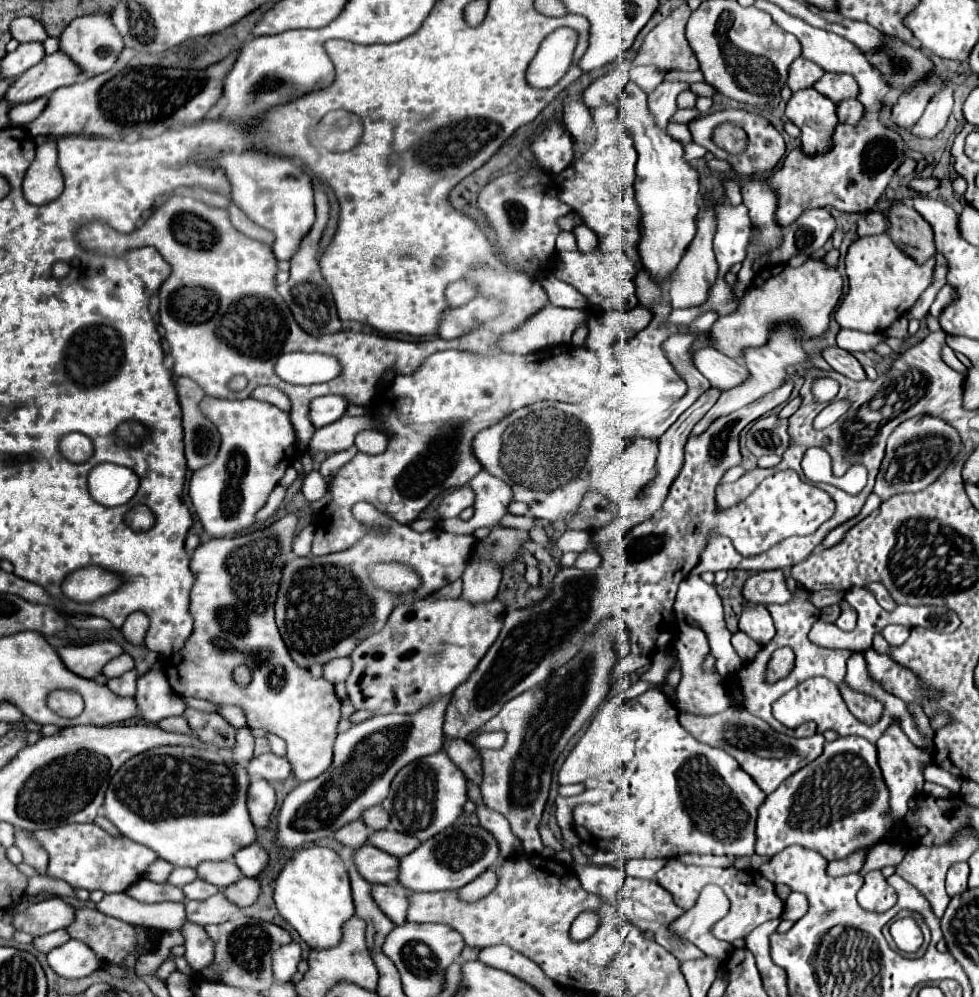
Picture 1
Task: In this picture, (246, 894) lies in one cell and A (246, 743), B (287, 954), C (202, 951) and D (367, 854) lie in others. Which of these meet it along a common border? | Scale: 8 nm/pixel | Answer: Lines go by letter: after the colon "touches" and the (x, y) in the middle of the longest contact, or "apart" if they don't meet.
A: apart
B: apart
C: apart
D: apart

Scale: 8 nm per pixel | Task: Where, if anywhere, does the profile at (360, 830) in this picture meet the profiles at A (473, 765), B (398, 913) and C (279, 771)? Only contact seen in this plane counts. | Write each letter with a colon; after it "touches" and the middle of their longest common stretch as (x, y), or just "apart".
A: apart
B: apart
C: apart

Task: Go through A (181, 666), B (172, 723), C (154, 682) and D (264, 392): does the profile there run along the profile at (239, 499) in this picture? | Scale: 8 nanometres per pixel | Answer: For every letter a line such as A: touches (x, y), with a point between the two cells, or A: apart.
A: touches (232, 536)
B: apart
C: apart
D: touches (270, 403)

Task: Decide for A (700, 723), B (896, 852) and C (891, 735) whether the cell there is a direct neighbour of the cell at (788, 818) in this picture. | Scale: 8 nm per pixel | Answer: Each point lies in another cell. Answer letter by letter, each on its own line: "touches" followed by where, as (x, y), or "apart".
A: touches (800, 768)
B: touches (890, 841)
C: touches (886, 787)

